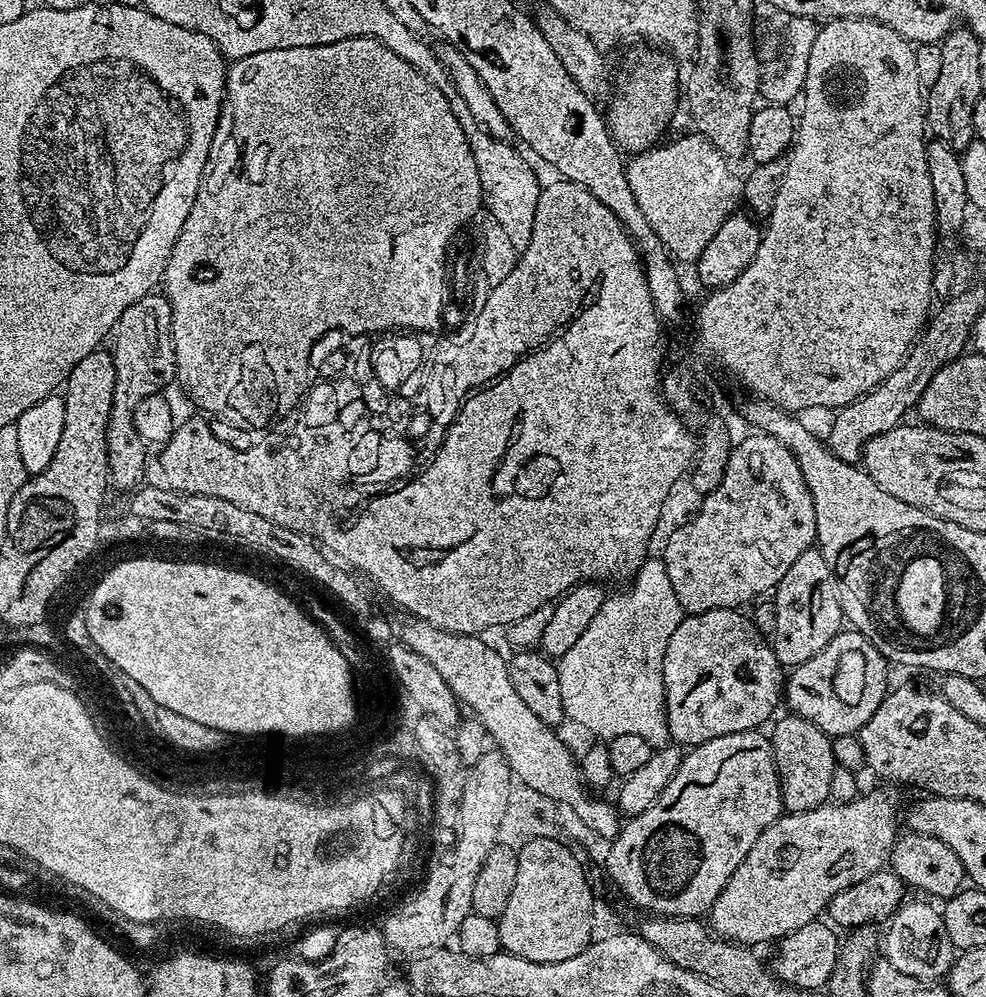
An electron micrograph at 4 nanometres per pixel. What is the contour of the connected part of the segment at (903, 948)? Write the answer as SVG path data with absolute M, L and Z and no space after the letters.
M920 900L901 904L899 912L887 921L888 929L882 932L882 956L902 974L910 974L910 978L939 981L951 972L958 950L950 942L950 934L946 934L941 909L932 905L935 903Z

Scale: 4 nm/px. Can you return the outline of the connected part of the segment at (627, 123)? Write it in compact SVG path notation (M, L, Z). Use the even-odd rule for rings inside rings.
M664 50L644 51L648 52L637 58L636 65L621 78L617 88L615 85L614 95L607 101L608 130L617 148L628 154L647 152L661 139L659 136L667 130L676 112L676 99L679 101L682 96L682 80L676 77L677 61Z

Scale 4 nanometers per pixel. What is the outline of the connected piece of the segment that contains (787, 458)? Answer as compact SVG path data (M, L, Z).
M751 435L733 447L718 488L699 501L700 509L685 524L678 525L664 544L662 559L666 574L670 574L674 594L685 613L751 605L782 582L798 554L816 544L814 502L794 454L778 438Z

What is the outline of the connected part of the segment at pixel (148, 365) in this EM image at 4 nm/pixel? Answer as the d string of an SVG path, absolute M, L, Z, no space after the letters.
M149 294L138 298L134 306L126 306L126 310L122 310L118 322L112 327L110 344L113 344L110 351L114 358L114 394L106 430L108 478L113 489L127 493L143 481L140 479L144 476L144 463L148 460L144 453L146 443L132 422L132 411L138 406L138 402L156 393L163 393L164 387L168 383L171 385L176 379L172 311L168 297L163 294Z

